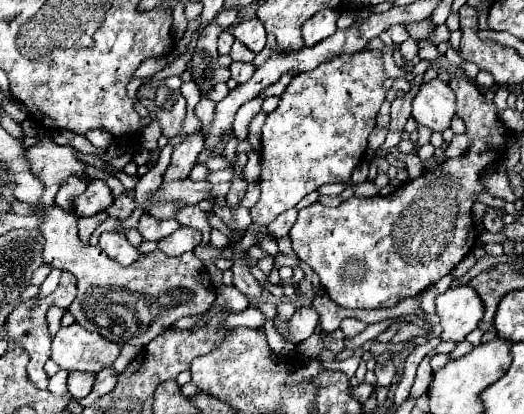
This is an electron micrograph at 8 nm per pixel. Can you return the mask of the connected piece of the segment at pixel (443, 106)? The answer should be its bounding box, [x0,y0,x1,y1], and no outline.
[412,79,454,133]

